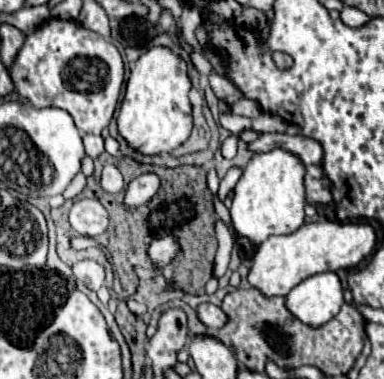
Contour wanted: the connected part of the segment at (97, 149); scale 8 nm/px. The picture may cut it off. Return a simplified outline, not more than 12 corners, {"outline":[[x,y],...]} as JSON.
{"outline":[[82,136],[84,150],[90,158],[104,152],[102,136]]}

